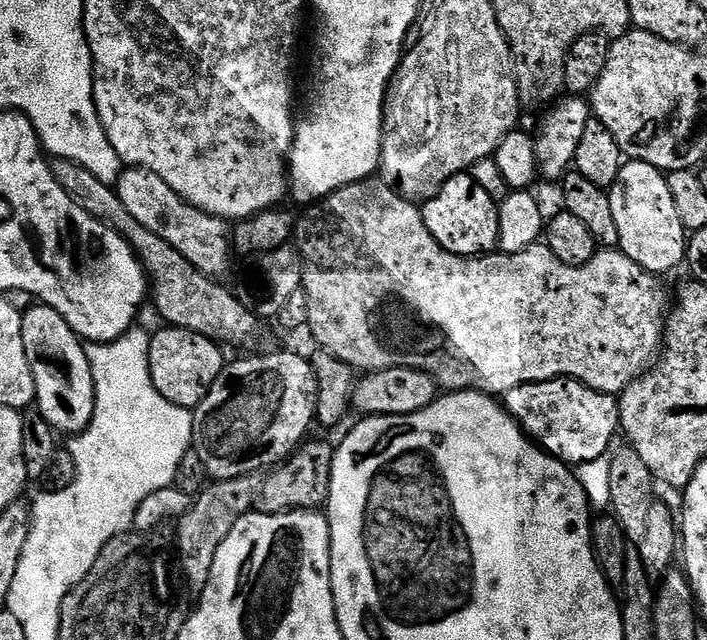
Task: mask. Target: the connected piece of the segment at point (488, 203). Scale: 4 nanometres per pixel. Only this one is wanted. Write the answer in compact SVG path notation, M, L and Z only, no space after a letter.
M461 174L452 176L441 188L438 194L434 194L428 200L423 201L422 211L426 230L440 245L448 252L453 252L456 256L465 258L479 258L497 251L499 240L499 207L498 200L491 196L478 181L472 177L472 174Z

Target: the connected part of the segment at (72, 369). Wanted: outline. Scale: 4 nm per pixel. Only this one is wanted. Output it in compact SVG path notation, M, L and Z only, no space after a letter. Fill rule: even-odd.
M37 303L23 313L22 346L26 346L26 362L34 374L35 407L57 433L84 432L94 416L96 395L90 362L84 353L85 345L76 331L58 314L58 310Z

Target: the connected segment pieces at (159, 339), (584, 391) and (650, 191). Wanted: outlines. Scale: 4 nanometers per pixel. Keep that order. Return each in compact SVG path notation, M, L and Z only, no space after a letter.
M171 326L161 329L157 336L153 335L150 339L150 378L162 398L178 405L179 408L194 410L216 385L226 357L220 353L221 345L211 336Z
M571 378L519 384L514 390L503 393L502 404L508 415L543 451L569 466L594 463L604 451L607 453L613 447L612 439L616 432L618 436L620 428L617 397L607 396Z
M628 160L619 165L617 178L607 189L610 211L614 214L614 223L618 225L619 251L653 274L674 271L683 260L685 263L690 248L690 236L687 231L684 233L684 220L680 217L680 208L676 205L676 196L672 193L668 180L669 177L654 166L641 160Z

